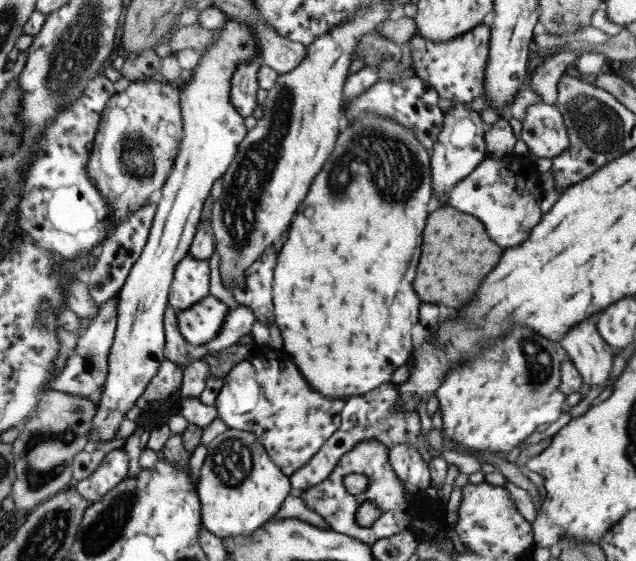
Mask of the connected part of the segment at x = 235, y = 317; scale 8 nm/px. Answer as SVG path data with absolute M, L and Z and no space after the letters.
M239 306L229 309L217 331L218 335L208 343L203 343L203 346L211 353L231 346L237 343L240 336L252 330L253 321L254 316L250 308Z

